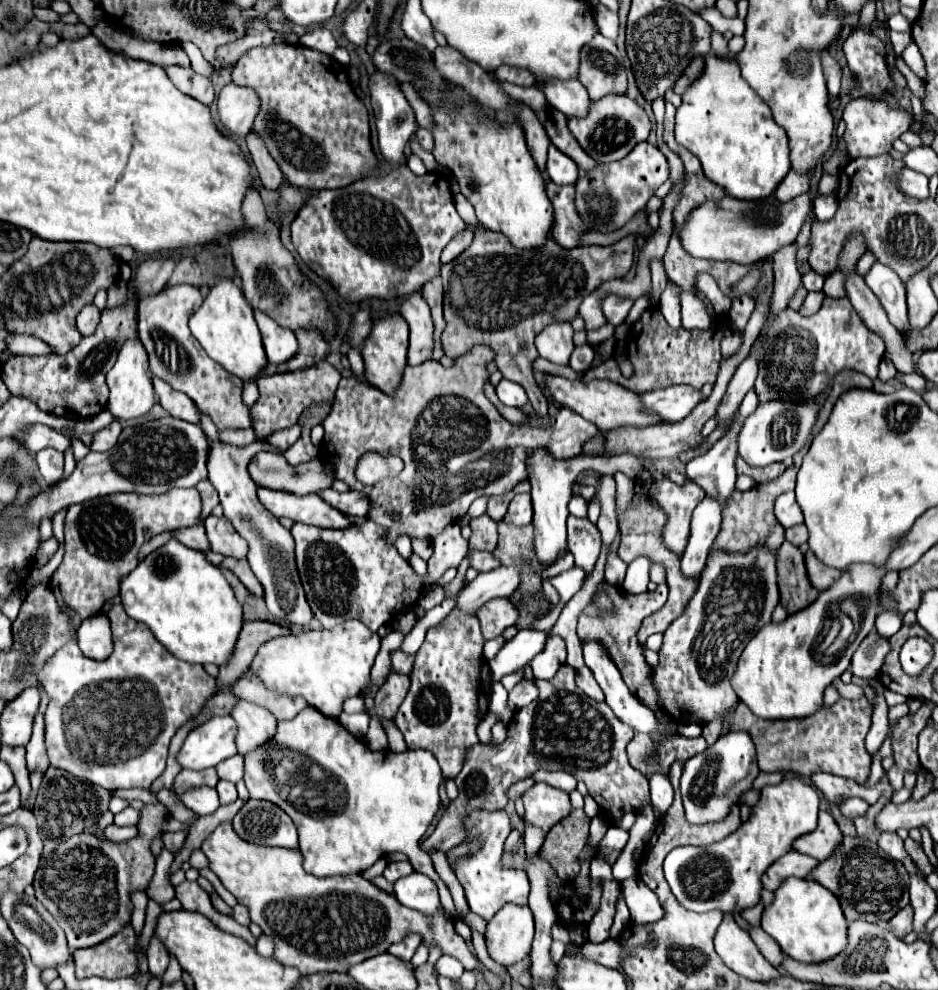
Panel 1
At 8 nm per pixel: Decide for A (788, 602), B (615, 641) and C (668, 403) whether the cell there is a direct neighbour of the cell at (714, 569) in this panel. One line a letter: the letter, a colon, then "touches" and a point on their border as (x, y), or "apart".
A: touches (776, 576)
B: touches (655, 688)
C: apart

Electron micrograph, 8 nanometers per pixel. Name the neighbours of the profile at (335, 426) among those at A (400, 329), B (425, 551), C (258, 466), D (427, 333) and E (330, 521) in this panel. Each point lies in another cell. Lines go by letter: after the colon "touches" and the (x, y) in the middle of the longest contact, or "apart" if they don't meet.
A: touches (383, 391)
B: touches (422, 538)
C: touches (329, 464)
D: touches (419, 364)
E: apart

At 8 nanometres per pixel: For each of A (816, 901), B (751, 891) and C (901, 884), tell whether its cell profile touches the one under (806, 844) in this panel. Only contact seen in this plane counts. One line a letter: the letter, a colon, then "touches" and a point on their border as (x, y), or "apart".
A: apart
B: touches (808, 833)
C: touches (833, 852)

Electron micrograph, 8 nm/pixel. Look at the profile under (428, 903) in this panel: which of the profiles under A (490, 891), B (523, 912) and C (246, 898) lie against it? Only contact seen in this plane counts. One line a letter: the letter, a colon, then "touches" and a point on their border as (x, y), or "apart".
A: apart
B: apart
C: touches (413, 908)

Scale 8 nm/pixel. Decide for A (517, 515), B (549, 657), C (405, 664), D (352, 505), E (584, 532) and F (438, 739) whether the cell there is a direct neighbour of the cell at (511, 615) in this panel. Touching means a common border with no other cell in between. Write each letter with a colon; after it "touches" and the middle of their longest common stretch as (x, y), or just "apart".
A: apart
B: apart
C: apart
D: apart
E: apart
F: touches (480, 628)

